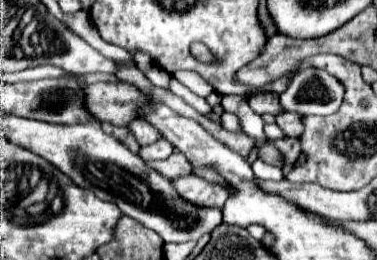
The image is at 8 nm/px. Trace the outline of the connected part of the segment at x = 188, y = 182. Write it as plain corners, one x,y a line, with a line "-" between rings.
188,174
172,180
172,186
176,186
176,192
180,198
186,202
192,202
192,206
212,206
212,208
222,208
228,194
222,186
204,182
202,178

